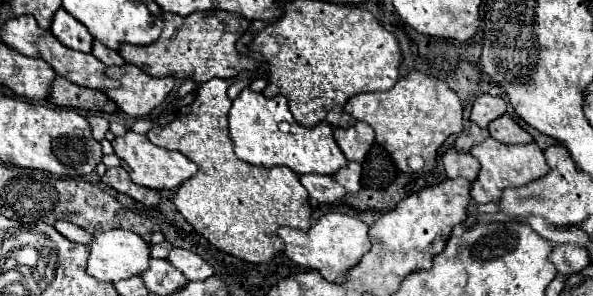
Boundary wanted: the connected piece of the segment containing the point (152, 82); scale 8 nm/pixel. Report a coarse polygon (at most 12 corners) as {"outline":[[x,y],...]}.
{"outline":[[129,63],[107,67],[121,83],[105,95],[131,117],[165,101],[173,77],[151,77]]}

